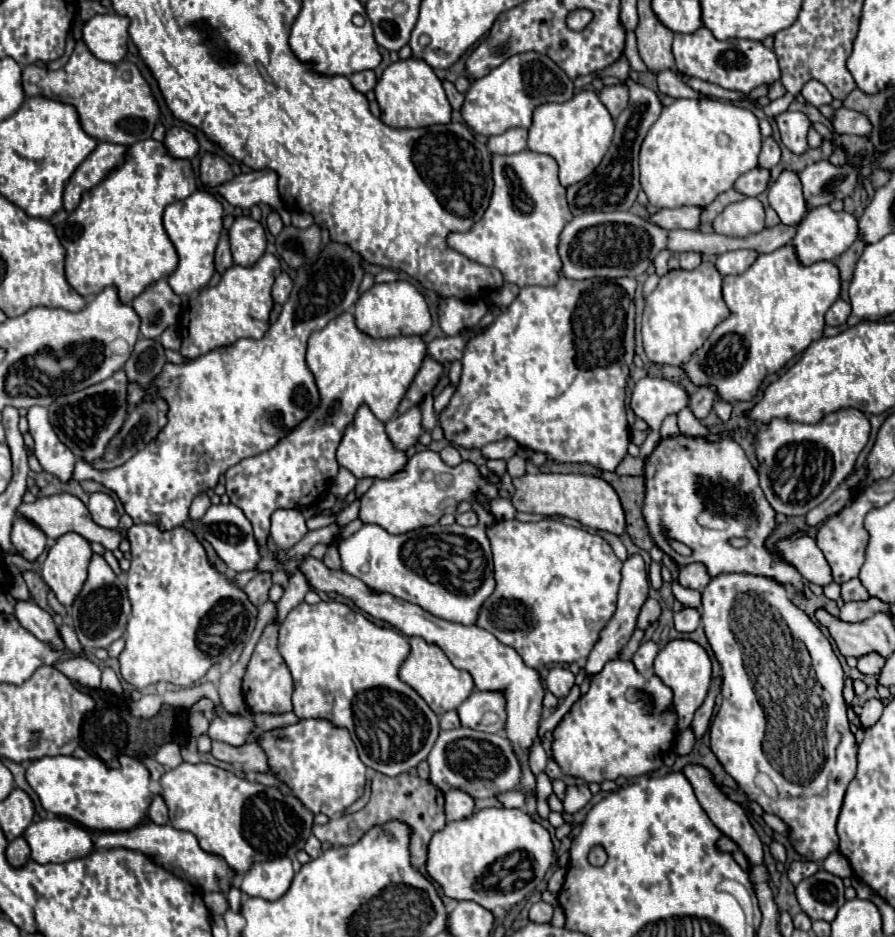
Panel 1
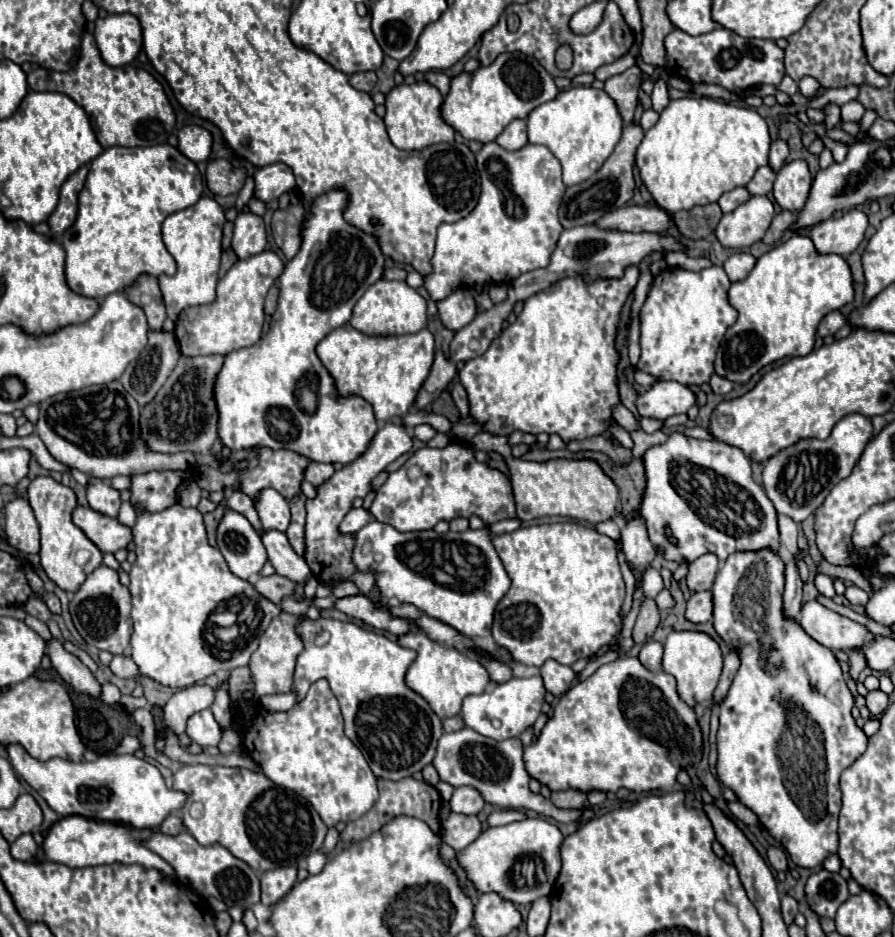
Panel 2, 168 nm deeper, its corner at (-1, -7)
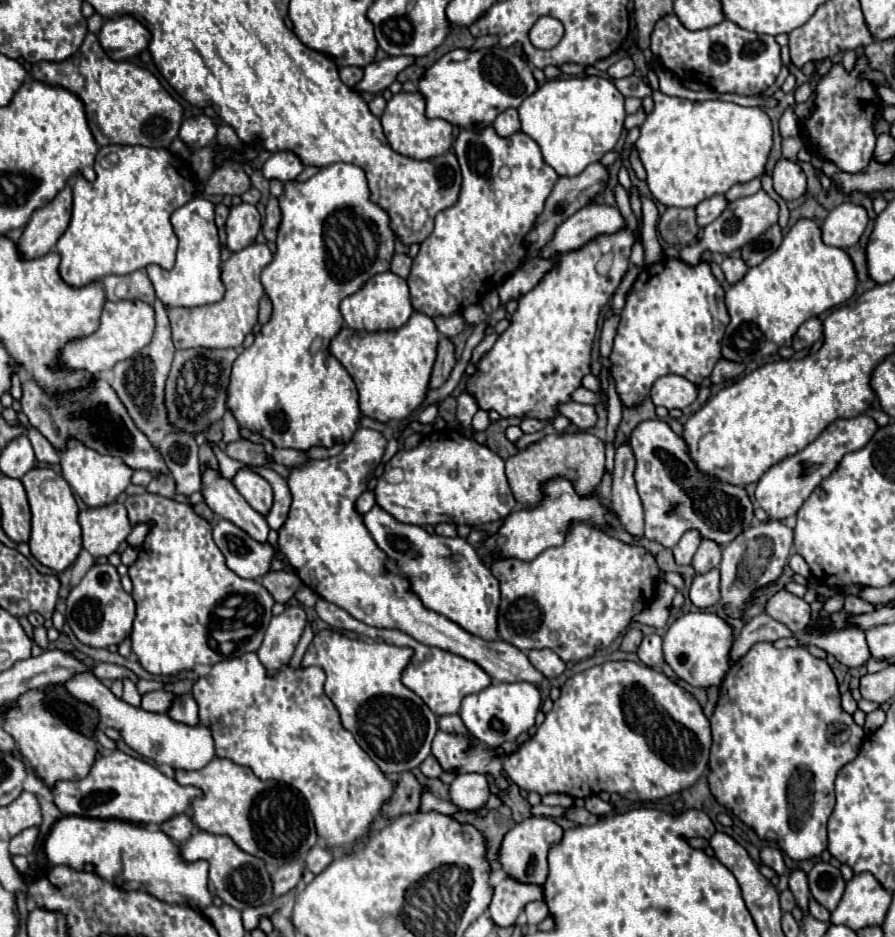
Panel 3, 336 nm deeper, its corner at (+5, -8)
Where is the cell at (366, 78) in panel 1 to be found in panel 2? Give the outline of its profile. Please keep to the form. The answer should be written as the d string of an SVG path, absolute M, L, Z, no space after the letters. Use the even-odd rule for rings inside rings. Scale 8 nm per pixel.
M356 72L356 74L350 76L350 84L352 84L356 90L370 92L372 86L376 84L376 74L374 74L374 72Z

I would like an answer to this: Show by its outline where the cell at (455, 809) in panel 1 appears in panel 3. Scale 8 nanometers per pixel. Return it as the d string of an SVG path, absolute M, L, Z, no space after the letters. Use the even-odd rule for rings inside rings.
M478 773L456 775L450 785L450 801L464 811L480 809L488 801L488 797L488 779Z

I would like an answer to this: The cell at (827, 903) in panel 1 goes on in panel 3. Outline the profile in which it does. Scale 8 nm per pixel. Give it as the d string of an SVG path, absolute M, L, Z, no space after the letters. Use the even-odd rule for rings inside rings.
M816 863L808 873L808 885L812 897L828 911L838 905L844 893L844 879L840 875L840 869L832 867L830 863Z

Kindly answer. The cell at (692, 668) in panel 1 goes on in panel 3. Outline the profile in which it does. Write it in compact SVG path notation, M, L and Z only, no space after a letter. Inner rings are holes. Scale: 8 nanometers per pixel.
M704 611L688 613L678 617L664 635L664 661L670 669L692 687L708 689L712 685L720 685L726 671L730 669L728 653L732 647L732 627L726 625L720 617Z

